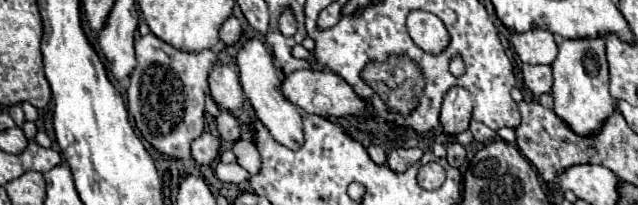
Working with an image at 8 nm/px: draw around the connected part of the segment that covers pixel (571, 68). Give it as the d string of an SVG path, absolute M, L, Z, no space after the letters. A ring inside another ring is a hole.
M556 38L558 44L558 56L552 64L554 70L554 84L552 84L552 96L554 96L554 112L580 136L596 132L600 128L602 120L606 120L614 108L616 100L608 92L608 62L606 62L606 38Z

